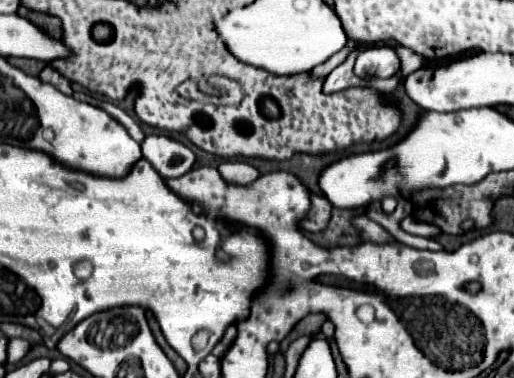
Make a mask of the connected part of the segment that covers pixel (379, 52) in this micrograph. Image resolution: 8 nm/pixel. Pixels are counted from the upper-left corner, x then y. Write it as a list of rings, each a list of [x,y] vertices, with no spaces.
[[[370,47],[356,57],[354,73],[361,79],[390,77],[400,69],[400,59],[392,47]]]

